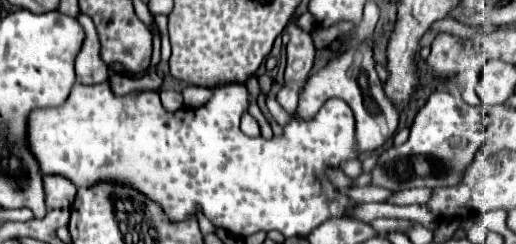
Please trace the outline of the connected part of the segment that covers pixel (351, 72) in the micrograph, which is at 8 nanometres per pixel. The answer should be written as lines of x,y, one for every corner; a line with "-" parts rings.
372,40
354,44
346,52
328,60
328,64
324,64
318,72
314,72
306,80
306,84
300,88
300,100
298,100
296,114
304,120
312,120
328,98
340,98
354,112
358,150
360,152
376,152
396,132
398,108
384,94
382,82
380,82
376,68
374,68
374,58
370,52
364,52
364,50
372,50

